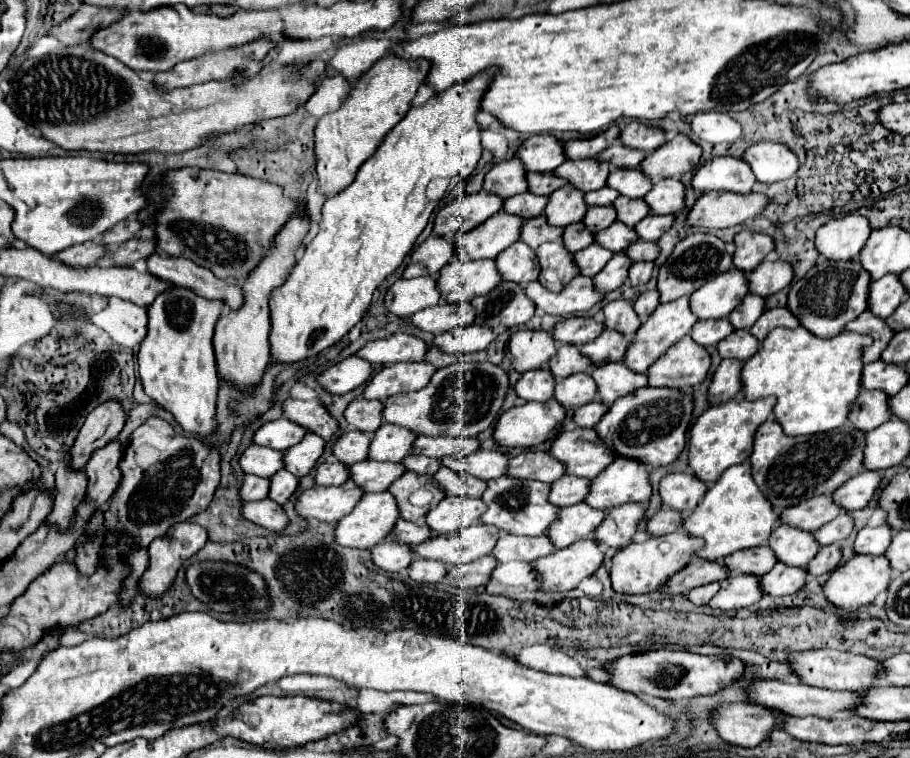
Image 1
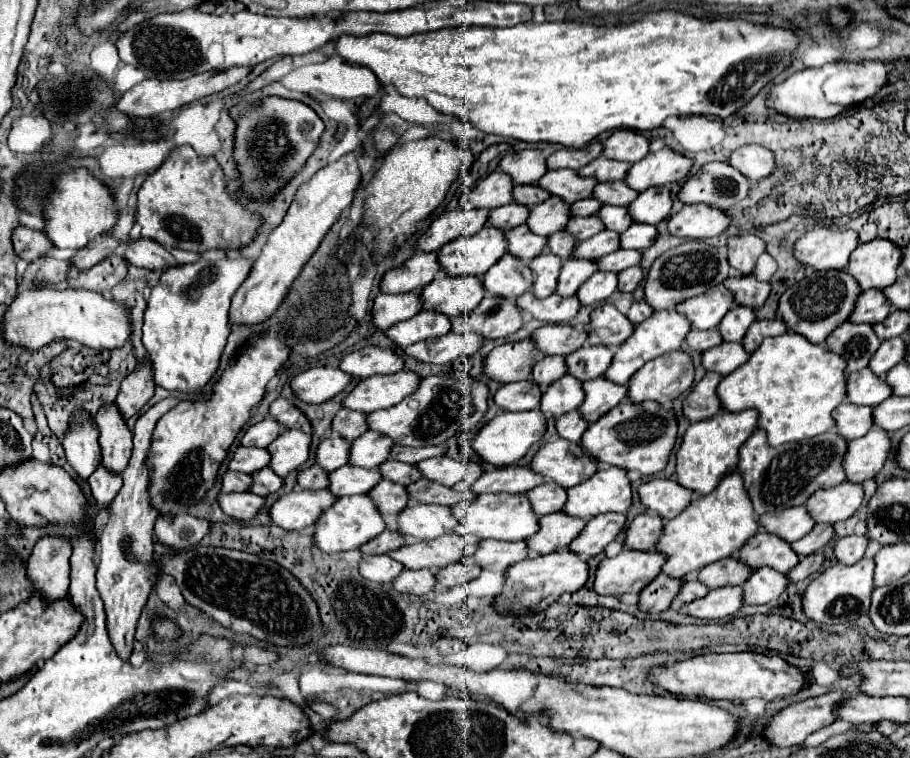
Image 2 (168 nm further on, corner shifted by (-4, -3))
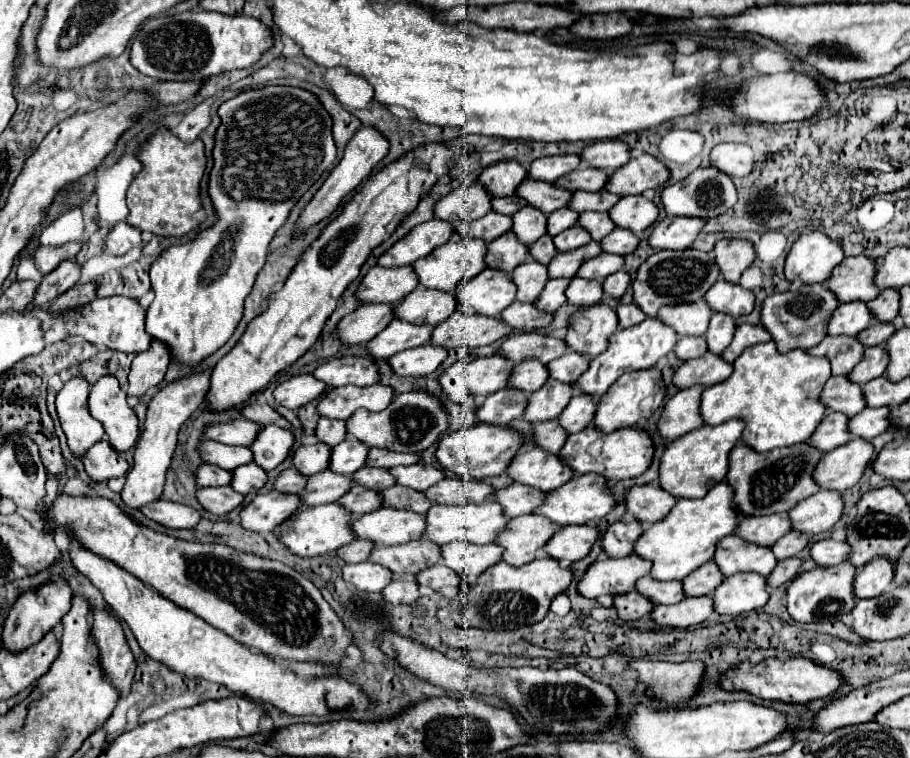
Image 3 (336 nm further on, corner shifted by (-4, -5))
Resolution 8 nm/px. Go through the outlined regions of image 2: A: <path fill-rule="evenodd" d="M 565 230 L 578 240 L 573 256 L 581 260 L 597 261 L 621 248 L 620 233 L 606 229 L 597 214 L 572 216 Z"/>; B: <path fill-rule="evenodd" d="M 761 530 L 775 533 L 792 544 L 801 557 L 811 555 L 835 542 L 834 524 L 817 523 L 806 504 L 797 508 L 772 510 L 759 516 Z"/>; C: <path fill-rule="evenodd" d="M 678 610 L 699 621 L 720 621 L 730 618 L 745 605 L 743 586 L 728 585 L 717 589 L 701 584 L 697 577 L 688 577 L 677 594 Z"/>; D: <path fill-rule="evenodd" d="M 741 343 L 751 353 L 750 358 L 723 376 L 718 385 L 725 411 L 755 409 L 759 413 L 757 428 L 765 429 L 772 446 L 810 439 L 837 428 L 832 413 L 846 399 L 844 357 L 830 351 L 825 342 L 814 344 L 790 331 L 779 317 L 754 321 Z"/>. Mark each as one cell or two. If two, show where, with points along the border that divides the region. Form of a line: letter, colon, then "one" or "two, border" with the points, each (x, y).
A: two, border (605, 228), (591, 236), (578, 242)
B: two, border (817, 523), (806, 535), (791, 543)
C: two, border (711, 589), (702, 597), (680, 604)
D: two, border (789, 330), (782, 334), (767, 336), (753, 353)

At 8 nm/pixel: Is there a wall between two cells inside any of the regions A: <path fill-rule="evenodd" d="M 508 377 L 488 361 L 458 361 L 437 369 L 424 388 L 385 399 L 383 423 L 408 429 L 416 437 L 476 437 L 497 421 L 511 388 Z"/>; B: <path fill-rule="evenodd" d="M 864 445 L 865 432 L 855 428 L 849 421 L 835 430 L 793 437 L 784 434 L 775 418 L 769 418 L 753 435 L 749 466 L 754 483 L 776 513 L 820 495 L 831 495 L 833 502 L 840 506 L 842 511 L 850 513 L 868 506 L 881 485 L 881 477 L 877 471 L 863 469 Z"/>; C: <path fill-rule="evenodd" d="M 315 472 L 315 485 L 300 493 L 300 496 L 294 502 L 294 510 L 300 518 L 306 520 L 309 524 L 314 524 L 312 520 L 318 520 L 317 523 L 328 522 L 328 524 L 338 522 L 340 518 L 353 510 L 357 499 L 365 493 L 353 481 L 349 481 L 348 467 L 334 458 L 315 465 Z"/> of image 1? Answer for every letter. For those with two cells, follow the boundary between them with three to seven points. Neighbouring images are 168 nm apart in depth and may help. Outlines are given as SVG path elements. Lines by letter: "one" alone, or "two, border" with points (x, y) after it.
A: one
B: two, border (863, 469), (839, 485), (831, 495)
C: two, border (348, 481), (346, 480), (340, 485), (315, 485)

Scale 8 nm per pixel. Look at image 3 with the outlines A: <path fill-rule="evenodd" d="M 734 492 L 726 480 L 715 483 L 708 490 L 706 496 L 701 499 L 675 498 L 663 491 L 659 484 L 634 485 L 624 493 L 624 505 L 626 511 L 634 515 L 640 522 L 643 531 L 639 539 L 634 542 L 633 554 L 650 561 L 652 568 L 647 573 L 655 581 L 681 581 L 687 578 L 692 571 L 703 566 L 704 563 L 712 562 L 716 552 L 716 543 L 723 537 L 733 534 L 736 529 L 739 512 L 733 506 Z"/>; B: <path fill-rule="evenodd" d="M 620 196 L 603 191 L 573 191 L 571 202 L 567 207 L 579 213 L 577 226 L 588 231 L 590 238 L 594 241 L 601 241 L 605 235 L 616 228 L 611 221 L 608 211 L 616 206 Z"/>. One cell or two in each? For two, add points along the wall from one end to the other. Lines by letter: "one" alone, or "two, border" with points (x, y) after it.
A: two, border (677, 498), (662, 518), (643, 529)
B: two, border (606, 212), (585, 210), (579, 213)

